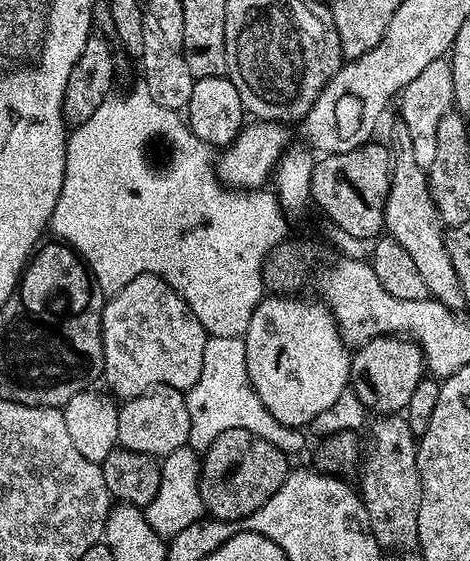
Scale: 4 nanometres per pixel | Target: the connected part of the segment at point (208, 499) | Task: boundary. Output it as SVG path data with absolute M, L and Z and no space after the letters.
M226 429L202 455L200 496L205 512L213 519L223 519L225 524L239 524L278 493L288 476L288 463L289 456L283 455L270 441L262 441L262 437L247 429Z

